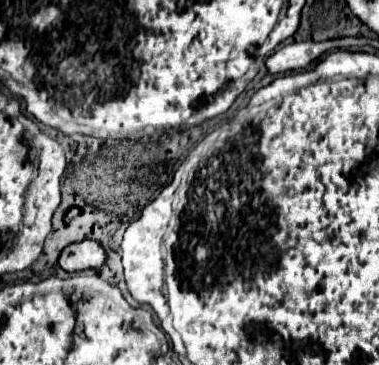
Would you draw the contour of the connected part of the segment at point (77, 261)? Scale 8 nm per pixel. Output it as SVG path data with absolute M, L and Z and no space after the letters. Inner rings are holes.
M84 240L78 244L70 244L62 250L60 268L66 272L80 272L80 270L98 270L106 264L106 250L96 240Z

